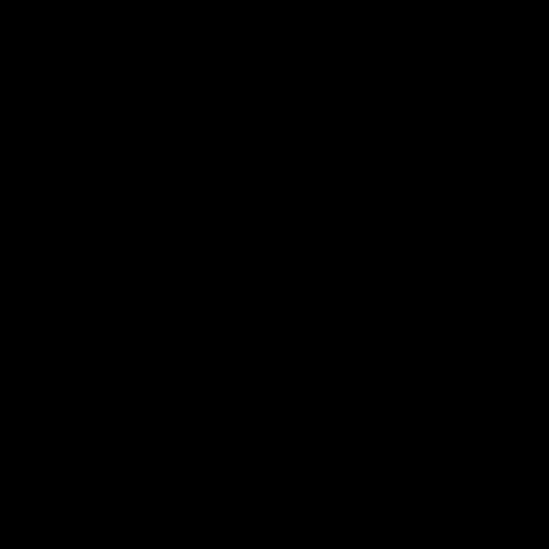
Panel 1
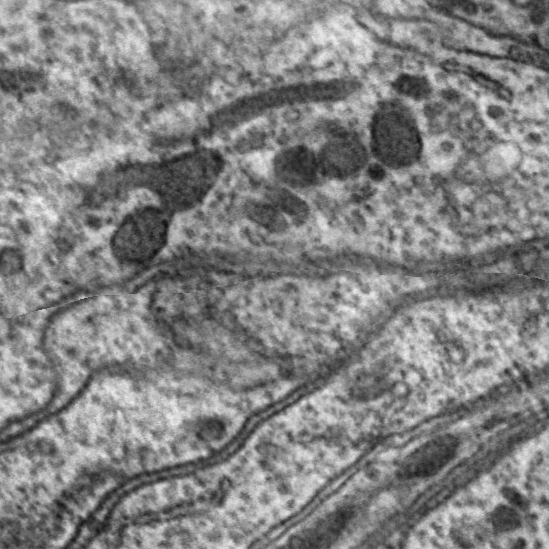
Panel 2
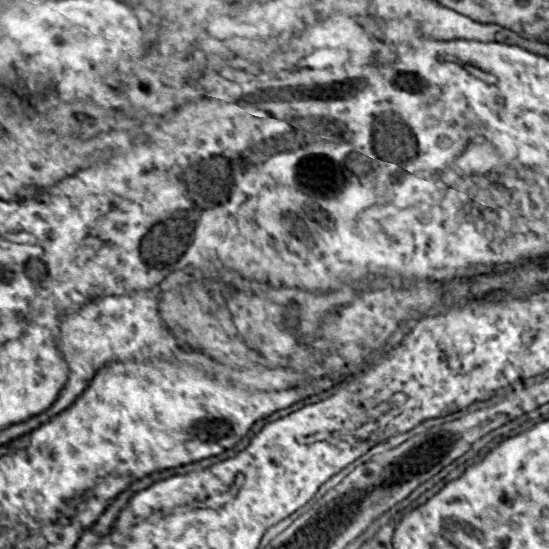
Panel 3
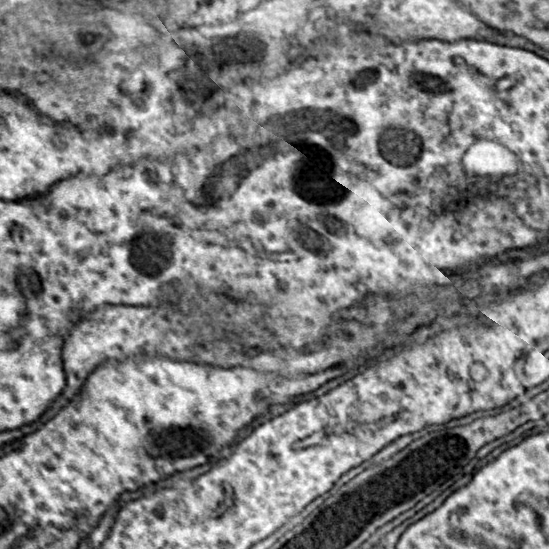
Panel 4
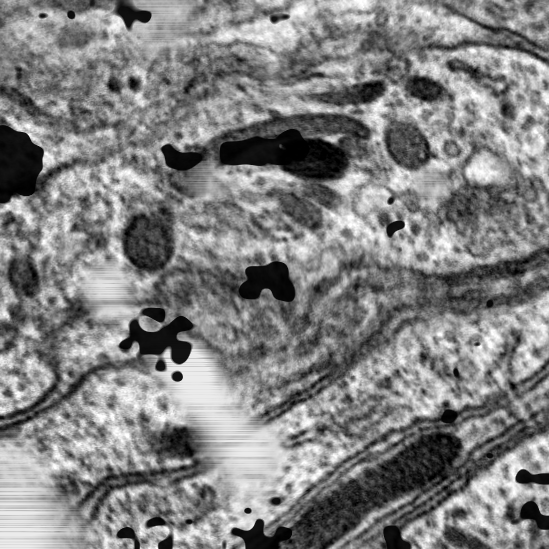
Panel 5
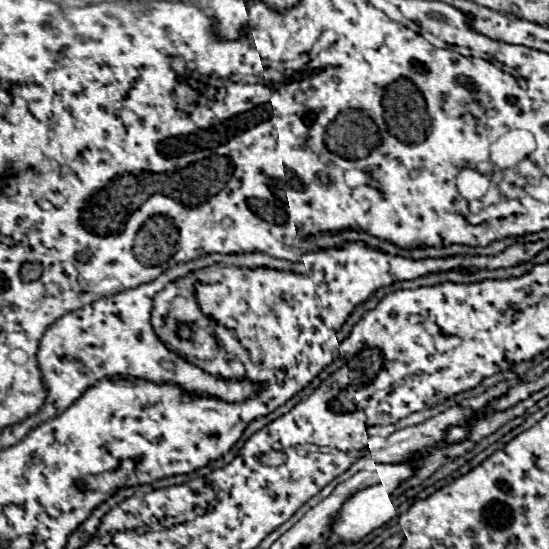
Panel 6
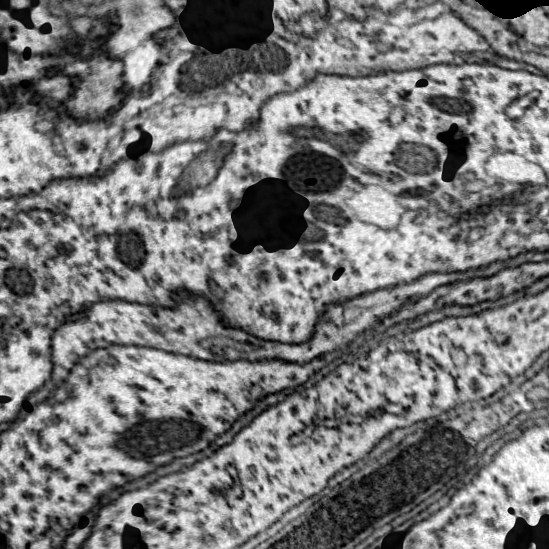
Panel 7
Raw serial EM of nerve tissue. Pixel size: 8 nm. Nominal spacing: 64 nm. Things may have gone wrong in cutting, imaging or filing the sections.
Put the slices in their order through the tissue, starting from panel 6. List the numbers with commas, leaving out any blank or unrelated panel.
6, 2, 3, 5, 4, 7

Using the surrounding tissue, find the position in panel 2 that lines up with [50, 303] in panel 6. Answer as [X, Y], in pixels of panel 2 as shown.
[32, 293]

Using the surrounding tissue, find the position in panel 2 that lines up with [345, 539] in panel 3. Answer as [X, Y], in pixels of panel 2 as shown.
[348, 543]

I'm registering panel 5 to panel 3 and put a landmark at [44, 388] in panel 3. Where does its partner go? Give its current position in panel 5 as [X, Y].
[29, 391]

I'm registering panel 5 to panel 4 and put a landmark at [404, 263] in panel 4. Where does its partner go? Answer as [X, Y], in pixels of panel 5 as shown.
[396, 248]

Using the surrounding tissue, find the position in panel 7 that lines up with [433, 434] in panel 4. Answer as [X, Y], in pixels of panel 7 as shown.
[425, 428]

